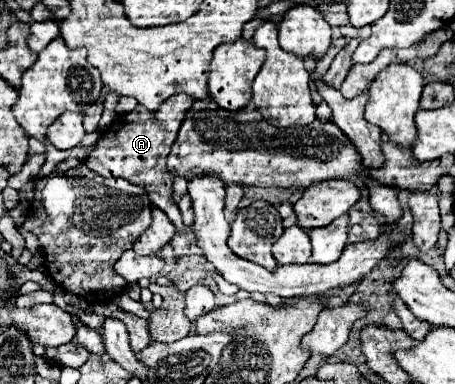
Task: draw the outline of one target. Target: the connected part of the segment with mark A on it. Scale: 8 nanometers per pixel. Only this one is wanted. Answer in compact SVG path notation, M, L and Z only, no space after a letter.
M174 94L166 102L160 104L158 110L150 112L144 106L136 106L130 114L120 114L114 118L114 122L104 130L100 136L96 148L92 154L84 160L84 164L94 170L96 174L110 178L126 178L128 182L142 186L148 192L148 198L152 200L154 206L158 206L170 222L174 220L174 226L178 232L184 232L186 226L182 224L182 214L178 210L172 210L174 200L172 200L172 184L174 184L174 174L166 166L166 158L170 154L170 146L176 138L178 126L182 124L182 118L190 106L190 96L186 94Z

